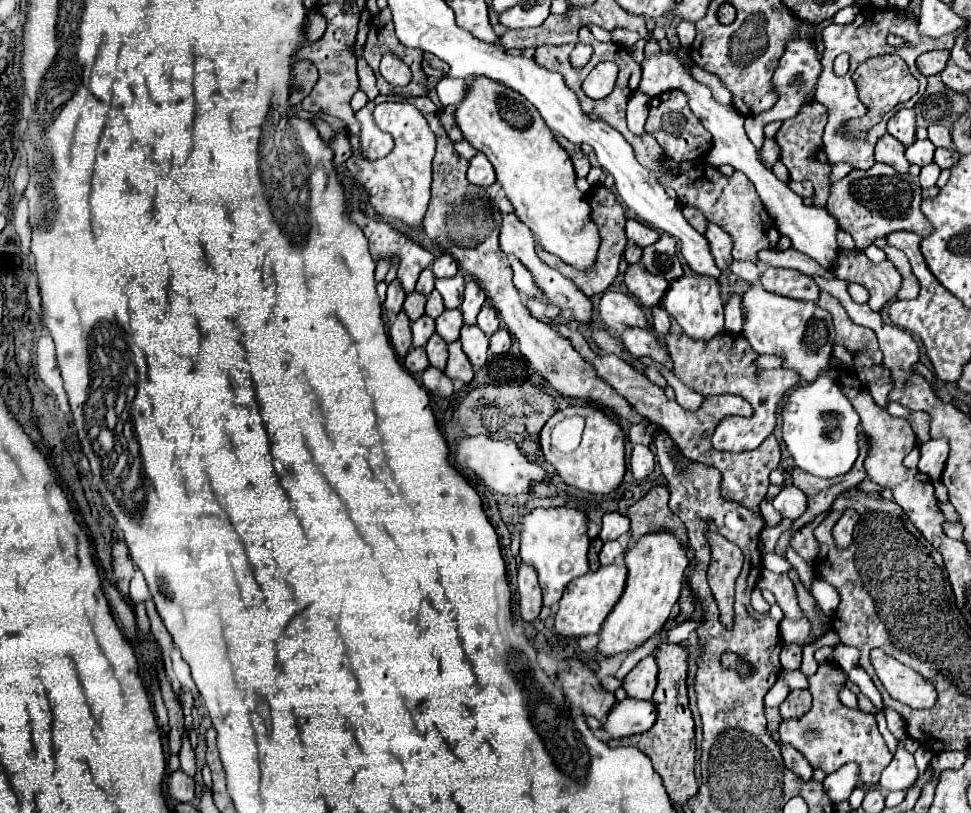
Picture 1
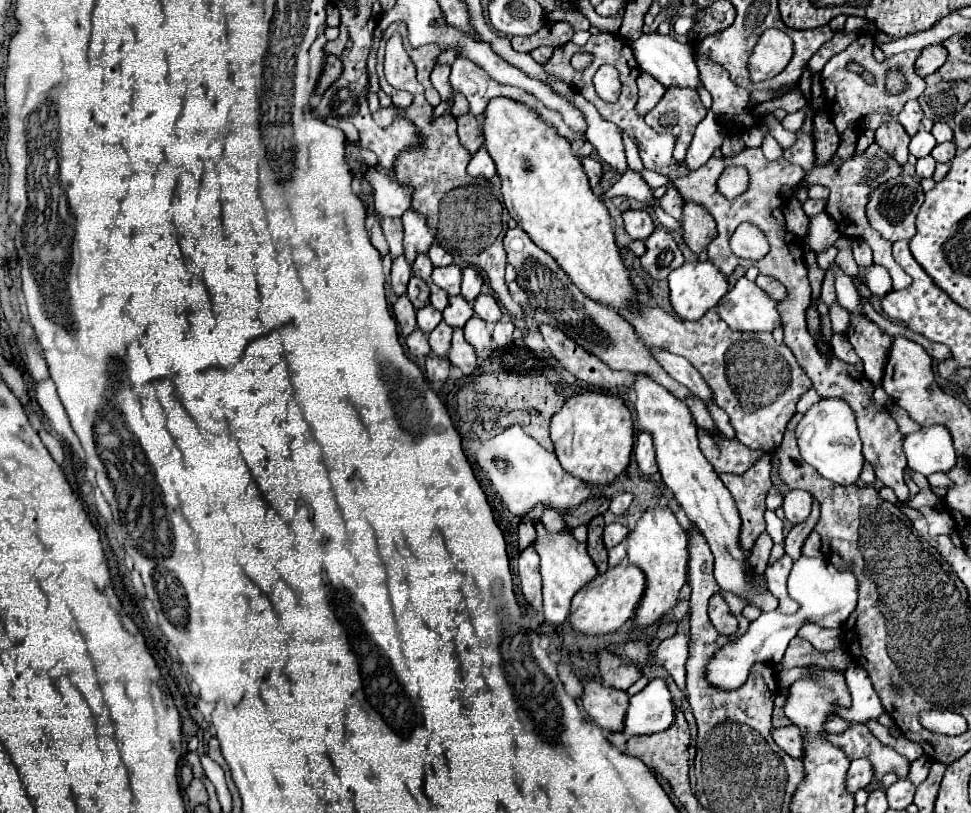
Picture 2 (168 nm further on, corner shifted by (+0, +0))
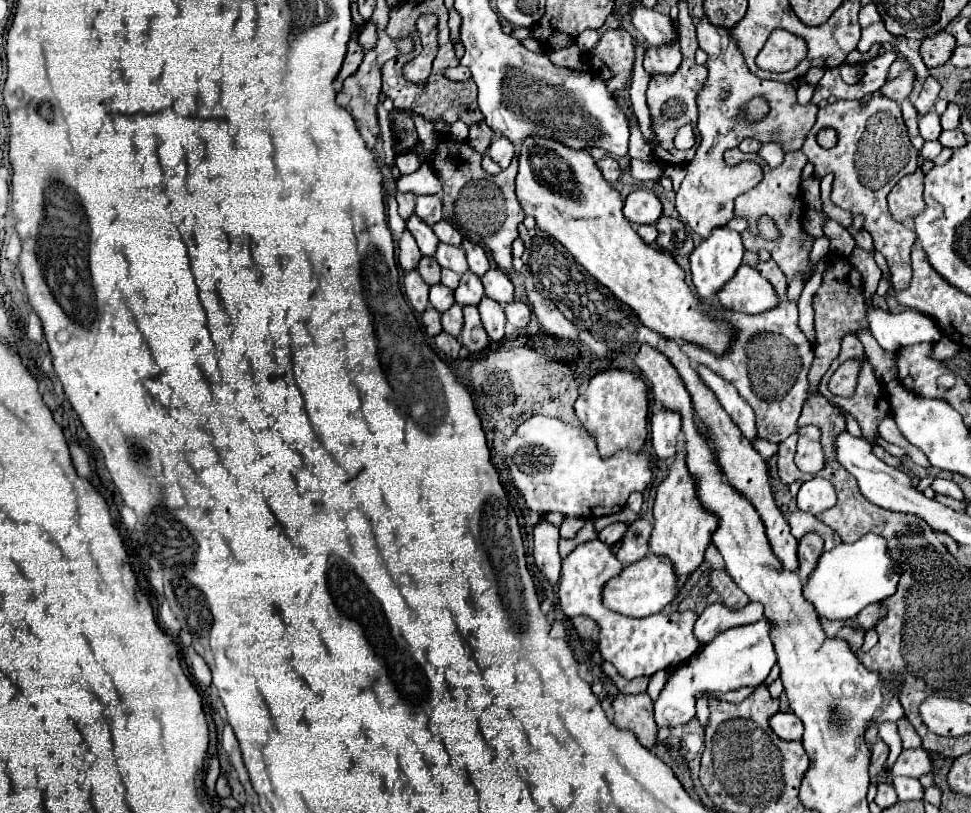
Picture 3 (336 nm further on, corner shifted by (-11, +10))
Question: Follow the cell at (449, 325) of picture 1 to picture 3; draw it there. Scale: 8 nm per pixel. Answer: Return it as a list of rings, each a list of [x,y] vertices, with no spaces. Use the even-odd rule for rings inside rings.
[[[471,270],[465,272],[465,276],[461,276],[459,286],[455,290],[455,300],[457,304],[465,306],[465,304],[479,304],[479,300],[485,296],[481,278],[477,274],[473,274]]]

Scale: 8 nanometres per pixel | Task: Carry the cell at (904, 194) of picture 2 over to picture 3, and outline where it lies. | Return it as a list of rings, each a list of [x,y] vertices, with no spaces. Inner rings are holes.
[[[915,170],[913,174],[903,176],[889,192],[889,210],[895,220],[907,222],[923,212],[923,208],[923,172]]]

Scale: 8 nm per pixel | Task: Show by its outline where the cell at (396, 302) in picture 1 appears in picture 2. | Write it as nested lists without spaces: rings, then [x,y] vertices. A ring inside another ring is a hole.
[[[404,256],[396,258],[392,264],[392,274],[390,274],[390,284],[392,284],[392,290],[396,296],[406,294],[406,286],[408,286],[410,276],[412,276],[412,268],[404,260]]]

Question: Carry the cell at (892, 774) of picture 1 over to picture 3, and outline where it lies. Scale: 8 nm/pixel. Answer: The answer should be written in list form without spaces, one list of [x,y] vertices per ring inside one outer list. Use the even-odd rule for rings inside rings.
[[[883,722],[881,724],[881,730],[883,730],[883,734],[879,734],[879,738],[885,740],[889,744],[889,748],[891,748],[891,754],[889,754],[889,760],[887,760],[887,768],[891,768],[895,764],[897,756],[903,750],[901,748],[901,738],[897,734],[897,724],[893,724],[893,722]]]

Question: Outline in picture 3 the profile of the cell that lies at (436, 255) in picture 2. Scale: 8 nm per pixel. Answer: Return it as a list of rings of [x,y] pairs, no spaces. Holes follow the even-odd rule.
[[[441,220],[441,222],[437,222],[435,226],[433,226],[433,232],[437,234],[437,238],[441,240],[441,242],[445,242],[445,244],[453,244],[453,246],[459,246],[461,244],[461,240],[463,240],[463,236],[447,222],[447,220]]]

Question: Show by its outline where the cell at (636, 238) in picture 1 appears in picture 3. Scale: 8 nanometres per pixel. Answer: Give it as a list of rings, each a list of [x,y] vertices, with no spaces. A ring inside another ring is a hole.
[[[635,190],[625,198],[623,214],[633,224],[655,224],[661,216],[661,202],[653,192]]]

